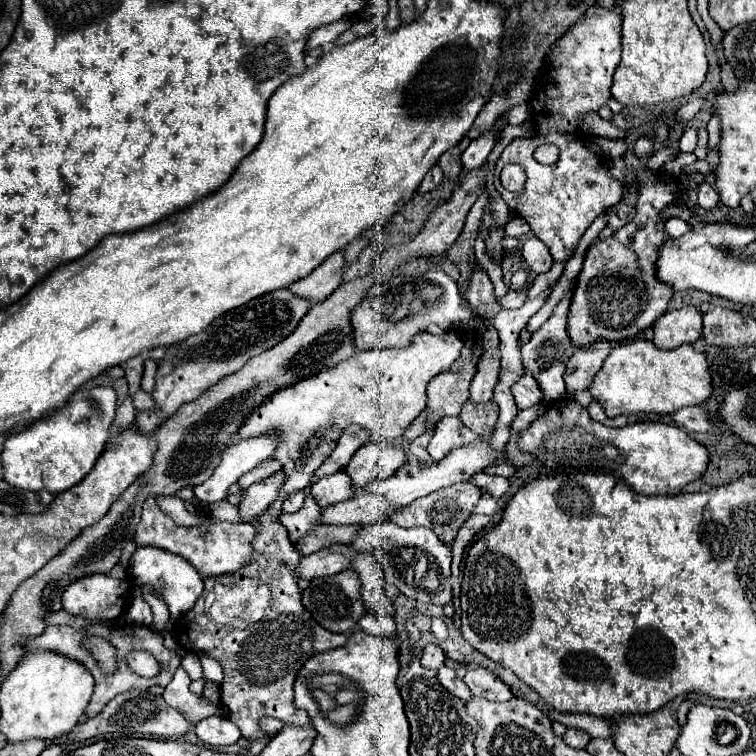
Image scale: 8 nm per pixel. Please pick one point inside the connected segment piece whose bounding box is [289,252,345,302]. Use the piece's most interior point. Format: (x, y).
(325, 278)

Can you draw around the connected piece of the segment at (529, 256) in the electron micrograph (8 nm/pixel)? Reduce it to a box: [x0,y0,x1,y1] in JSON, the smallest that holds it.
[521,236,553,274]

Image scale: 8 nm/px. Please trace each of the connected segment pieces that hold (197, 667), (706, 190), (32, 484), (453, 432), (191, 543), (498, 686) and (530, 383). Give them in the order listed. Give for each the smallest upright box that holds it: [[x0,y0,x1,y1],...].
[[180,653,203,679],[697,182,719,210],[1,386,117,494],[427,416,477,460],[135,496,257,578],[465,668,513,702],[511,374,541,410]]

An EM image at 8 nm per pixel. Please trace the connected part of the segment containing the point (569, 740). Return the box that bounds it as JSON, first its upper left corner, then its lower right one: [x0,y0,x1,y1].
[563,728,591,748]

